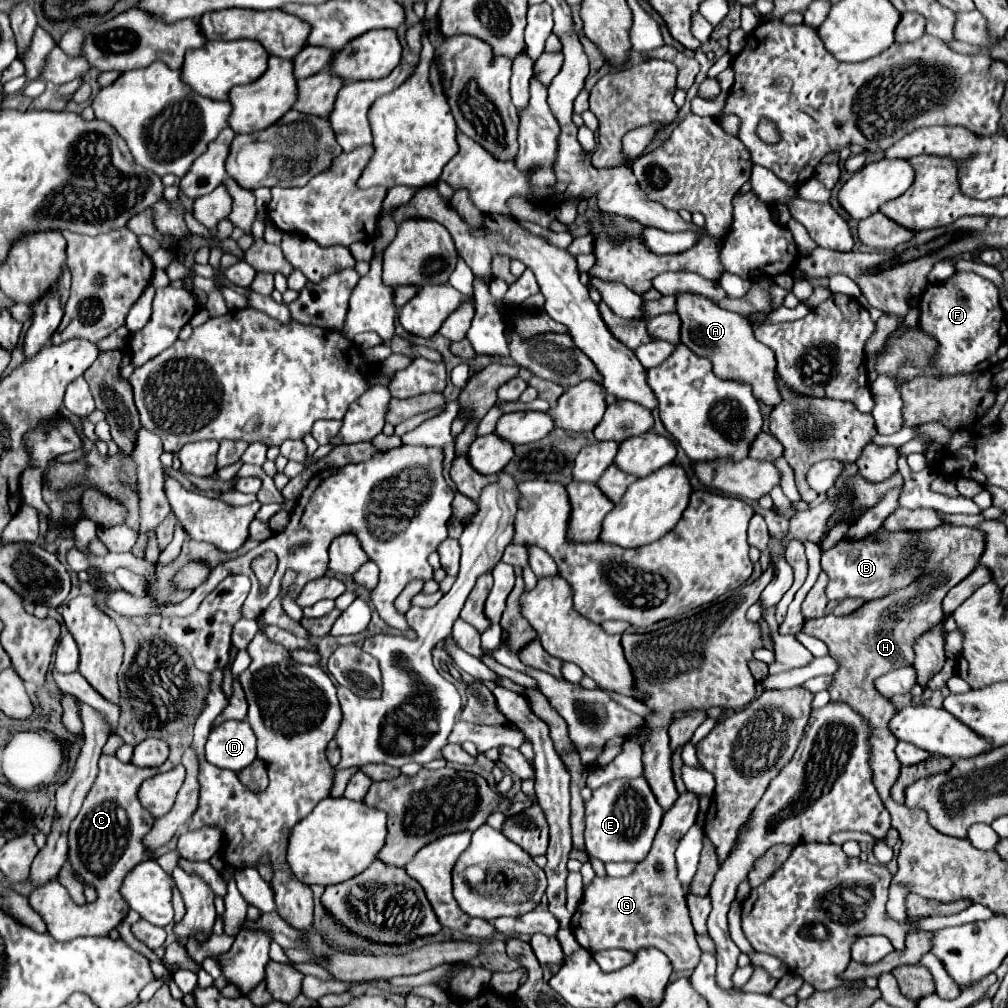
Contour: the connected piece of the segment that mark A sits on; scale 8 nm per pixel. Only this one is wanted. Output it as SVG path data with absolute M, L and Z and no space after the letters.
M677 292L677 314L681 316L681 342L689 346L697 356L709 358L713 364L713 372L725 380L739 378L753 386L755 398L765 402L767 406L777 406L781 402L781 394L775 382L775 356L773 352L761 344L753 336L753 328L749 320L737 312L729 312L717 306L711 298L693 292Z

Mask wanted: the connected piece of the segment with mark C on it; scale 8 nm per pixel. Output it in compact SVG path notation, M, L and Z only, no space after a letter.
M103 754L99 758L99 774L83 800L81 812L73 818L67 832L67 864L71 864L73 872L79 874L87 884L95 886L97 900L79 906L58 881L47 883L29 896L31 906L43 916L47 932L55 940L67 942L79 936L107 936L127 916L129 906L119 894L121 882L131 872L131 868L143 860L153 858L153 852L143 844L145 834L151 830L151 818L135 818L135 796L147 778L171 768L173 764L169 760L159 768L139 768L135 764L123 764L117 760L117 756Z

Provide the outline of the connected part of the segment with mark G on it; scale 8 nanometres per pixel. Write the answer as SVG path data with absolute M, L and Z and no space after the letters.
M687 790L683 796L679 796L673 808L665 812L651 852L637 864L629 878L595 876L591 884L585 886L577 912L571 918L571 930L583 948L589 952L623 948L635 954L637 950L651 946L667 954L673 970L693 970L699 964L701 948L689 920L685 890L677 880L675 866L675 850L685 832L695 824L697 808L697 796Z

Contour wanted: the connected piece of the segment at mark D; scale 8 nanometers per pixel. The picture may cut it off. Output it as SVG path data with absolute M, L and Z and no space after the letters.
M227 720L211 730L205 744L205 758L217 768L241 772L255 758L255 734L247 722Z

